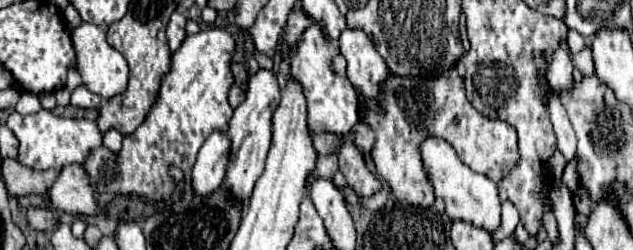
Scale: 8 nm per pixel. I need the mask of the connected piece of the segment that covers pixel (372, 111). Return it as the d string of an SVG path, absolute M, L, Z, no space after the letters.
M456 68L438 78L390 76L382 88L382 104L368 104L362 120L370 124L376 134L376 144L370 152L376 164L376 174L390 184L394 196L402 204L422 208L434 204L434 190L418 154L420 142L428 136L456 138L456 154L468 164L468 168L494 182L500 182L520 158L516 130L502 120L484 118L470 106L464 82Z

